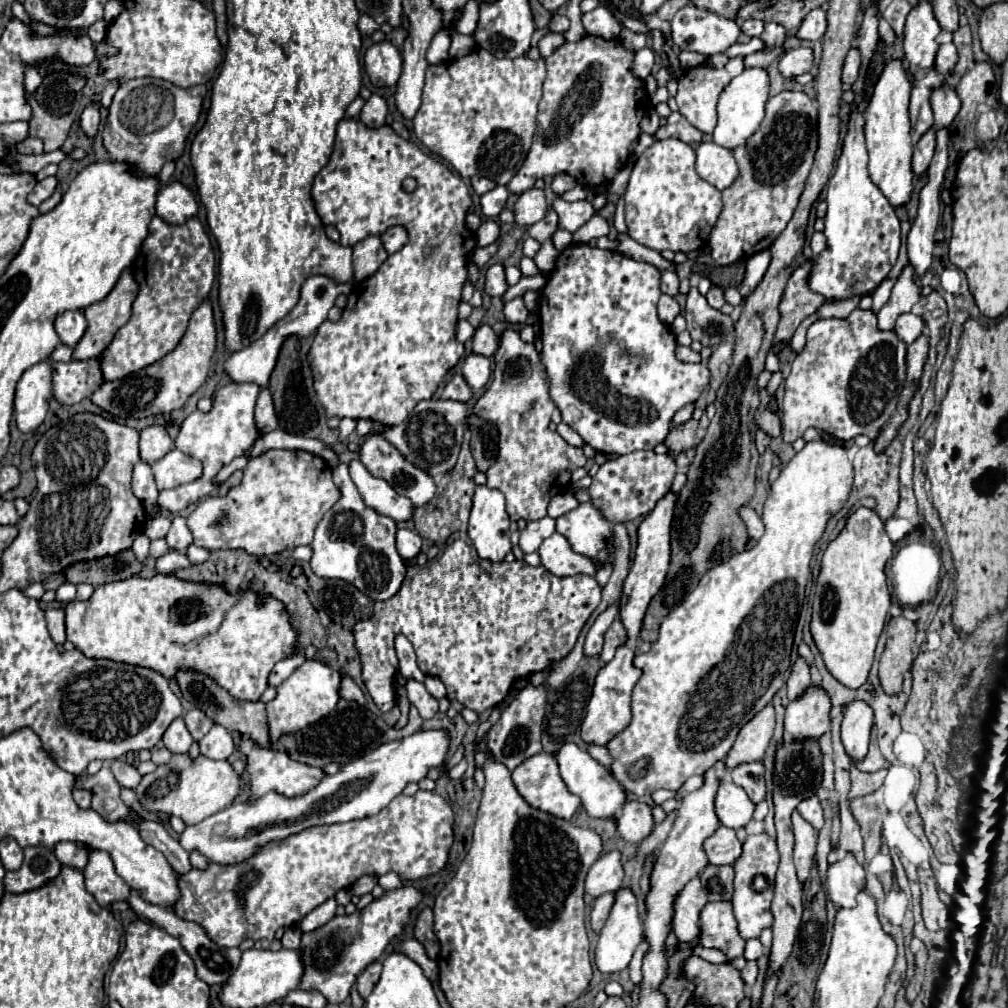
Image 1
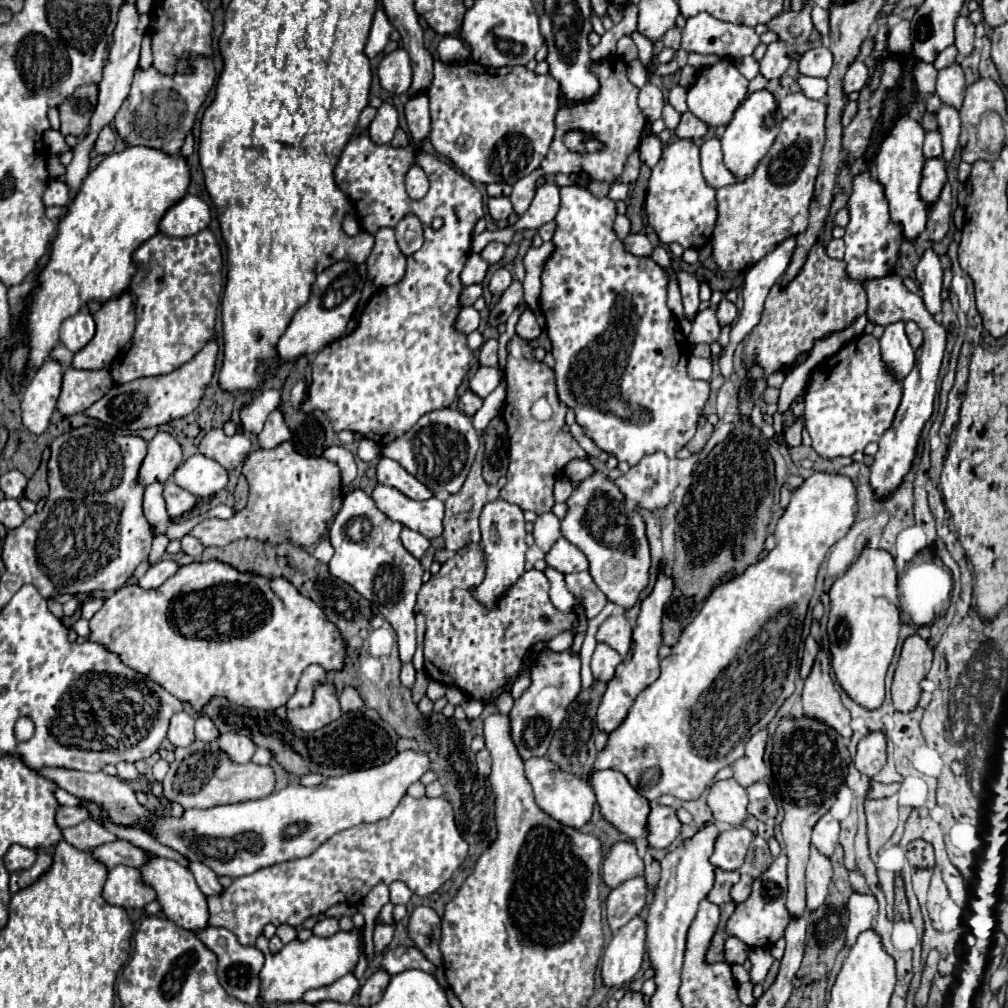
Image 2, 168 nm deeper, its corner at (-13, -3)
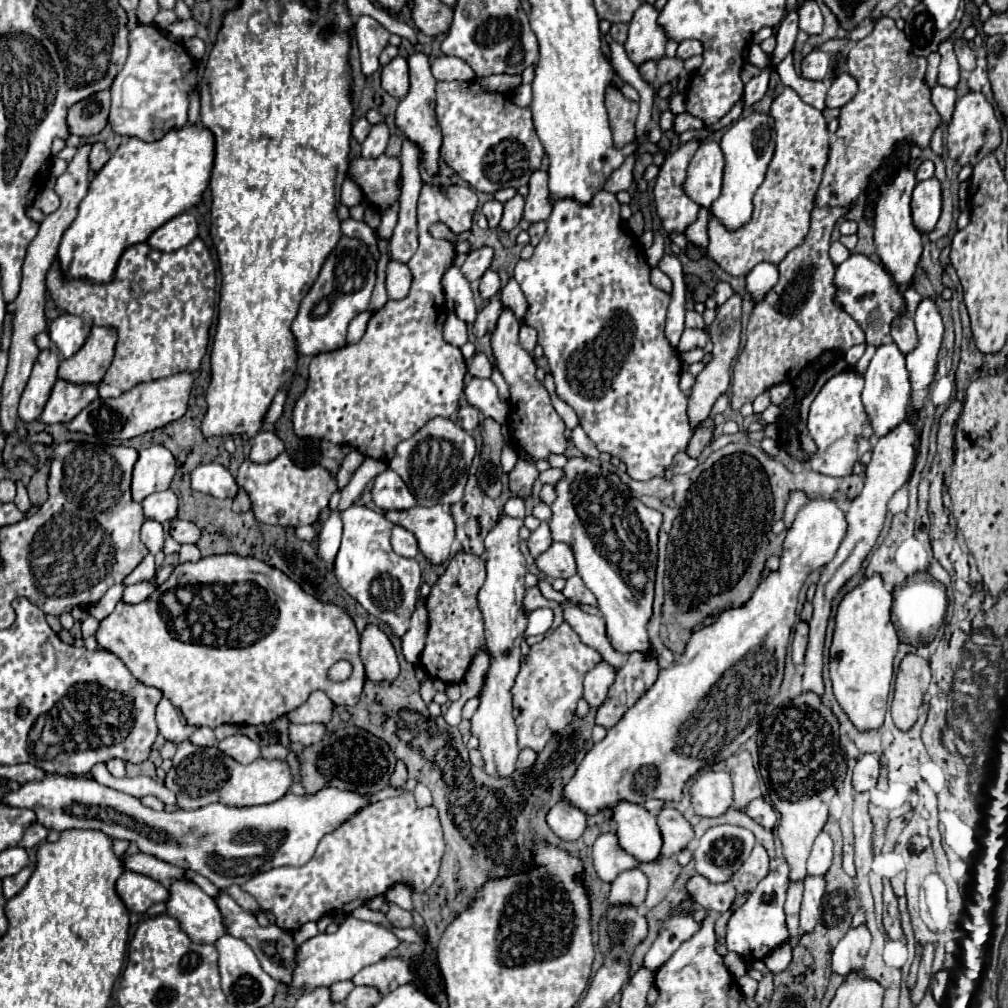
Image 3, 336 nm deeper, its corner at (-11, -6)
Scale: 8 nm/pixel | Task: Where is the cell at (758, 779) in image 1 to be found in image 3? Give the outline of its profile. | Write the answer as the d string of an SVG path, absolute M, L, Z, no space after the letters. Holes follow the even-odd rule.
M756 798L754 802L750 802L744 812L746 812L752 820L756 820L760 826L764 826L764 828L768 828L768 830L772 830L772 828L776 826L778 816L776 816L774 808L772 808L764 798Z

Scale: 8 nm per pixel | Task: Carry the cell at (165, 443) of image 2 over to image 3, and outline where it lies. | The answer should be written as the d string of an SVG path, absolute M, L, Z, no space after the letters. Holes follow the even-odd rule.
M162 444L140 450L132 476L132 498L142 502L146 496L166 490L176 474L176 458Z

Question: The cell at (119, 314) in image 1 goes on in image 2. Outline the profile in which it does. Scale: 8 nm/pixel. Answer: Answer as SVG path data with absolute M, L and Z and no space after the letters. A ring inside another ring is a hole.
M124 293L120 299L104 303L102 309L94 315L94 321L96 321L96 335L92 337L92 341L84 349L80 349L74 355L74 359L72 359L74 369L92 371L92 369L108 369L112 365L118 351L132 339L132 331L134 331L134 325L136 325L134 297L130 293Z

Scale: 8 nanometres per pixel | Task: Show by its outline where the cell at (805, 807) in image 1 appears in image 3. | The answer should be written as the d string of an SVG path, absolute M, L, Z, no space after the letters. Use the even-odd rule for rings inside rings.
M822 830L808 858L808 874L826 874L830 862L832 862L832 838L826 830Z

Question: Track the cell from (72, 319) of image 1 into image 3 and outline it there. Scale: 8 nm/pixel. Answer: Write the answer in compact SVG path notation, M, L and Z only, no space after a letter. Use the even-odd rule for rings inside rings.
M62 314L50 324L48 332L50 332L52 342L58 346L58 352L62 354L62 358L70 358L86 342L90 327L78 316Z

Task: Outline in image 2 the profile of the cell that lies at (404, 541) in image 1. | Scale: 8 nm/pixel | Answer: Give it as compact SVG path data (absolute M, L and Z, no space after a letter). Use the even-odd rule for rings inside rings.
M408 527L402 529L400 539L402 539L402 545L404 545L416 559L420 559L420 557L424 555L424 551L428 549L428 545L430 545L430 541L428 541L424 535L420 535L418 531L412 531L412 529L408 529Z

